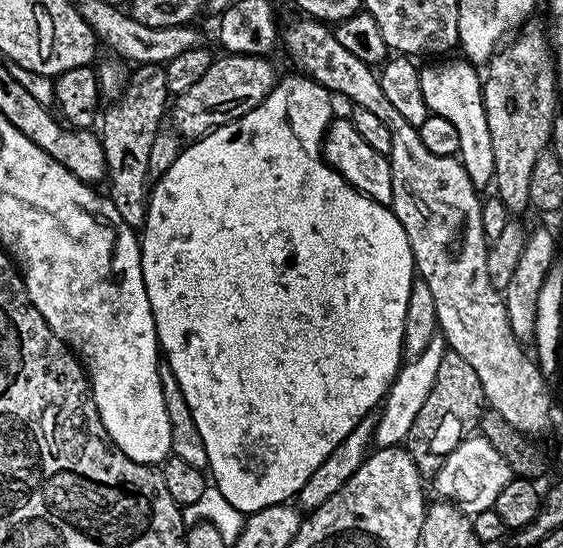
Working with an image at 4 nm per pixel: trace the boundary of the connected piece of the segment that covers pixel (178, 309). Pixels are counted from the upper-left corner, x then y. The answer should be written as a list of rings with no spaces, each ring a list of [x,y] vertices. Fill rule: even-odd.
[[[285,88],[274,89],[267,94],[267,98],[263,102],[259,102],[259,106],[255,106],[255,110],[243,114],[243,118],[232,120],[229,124],[214,128],[206,136],[186,143],[175,162],[171,164],[171,168],[156,180],[147,196],[146,222],[144,228],[139,232],[139,243],[141,245],[143,282],[147,286],[147,302],[151,302],[151,314],[157,331],[157,342],[163,353],[164,363],[171,366],[171,370],[179,382],[179,390],[183,390],[183,398],[187,398],[191,418],[195,418],[195,426],[199,426],[199,435],[203,438],[203,446],[207,446],[208,471],[211,473],[212,483],[221,491],[223,498],[227,498],[227,502],[231,502],[231,506],[235,506],[235,510],[239,510],[243,514],[258,512],[267,506],[292,501],[296,497],[297,491],[303,486],[303,482],[307,482],[307,478],[311,478],[311,474],[315,474],[319,462],[323,462],[323,458],[327,458],[327,454],[331,454],[331,450],[335,450],[335,446],[339,446],[339,442],[343,442],[343,438],[347,438],[347,434],[351,434],[351,430],[355,430],[355,426],[364,416],[370,415],[384,401],[385,393],[392,386],[393,379],[397,377],[397,371],[403,363],[401,351],[403,318],[407,318],[407,298],[411,298],[411,286],[415,279],[411,242],[407,242],[407,230],[399,222],[399,218],[395,218],[392,207],[375,202],[369,196],[357,191],[356,188],[352,188],[330,164],[325,163],[323,141],[325,130],[330,123],[331,116],[325,112],[304,112],[303,109],[297,108],[297,102],[291,91]]]

